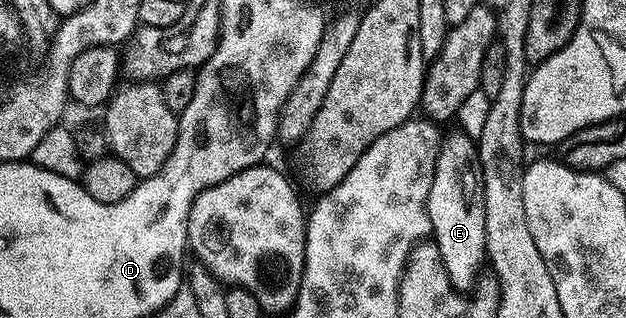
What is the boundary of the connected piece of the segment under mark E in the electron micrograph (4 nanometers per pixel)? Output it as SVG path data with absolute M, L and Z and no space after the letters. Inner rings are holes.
M455 129L439 144L433 185L429 185L427 212L431 222L433 242L441 253L445 273L460 293L468 292L477 281L475 277L487 259L485 233L485 197L479 169L479 148L476 140Z

